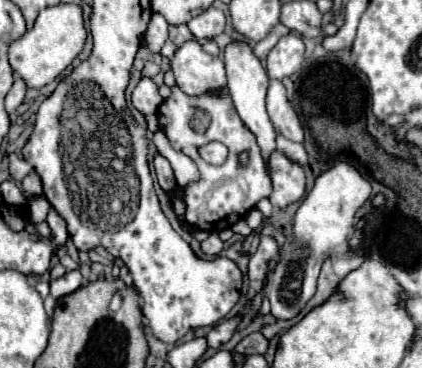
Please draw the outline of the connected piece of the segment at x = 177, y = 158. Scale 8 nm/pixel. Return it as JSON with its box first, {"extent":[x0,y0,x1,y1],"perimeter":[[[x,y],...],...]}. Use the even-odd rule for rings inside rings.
{"extent":[153,131,199,187],"perimeter":[[[157,131],[157,133],[153,135],[153,145],[157,147],[157,153],[163,155],[163,157],[171,163],[179,187],[187,187],[189,183],[193,183],[193,181],[199,179],[199,171],[197,171],[197,167],[195,167],[195,161],[193,161],[191,157],[179,153],[179,151],[175,151],[175,149],[169,145],[169,139],[163,135],[163,131]]]}

